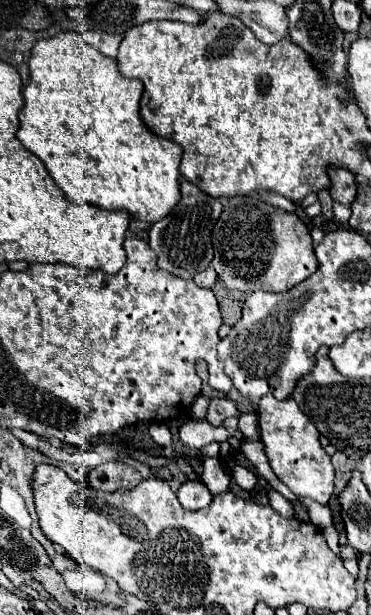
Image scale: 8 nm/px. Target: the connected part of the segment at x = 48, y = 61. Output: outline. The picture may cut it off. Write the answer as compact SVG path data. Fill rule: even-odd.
M59 31L49 39L35 41L27 63L29 85L23 89L25 107L19 113L21 127L17 131L21 145L45 163L55 183L71 201L91 203L111 211L125 209L147 223L163 219L181 199L179 163L183 151L181 145L151 133L141 121L139 101L143 95L143 83L137 79L125 79L119 73L115 59L89 47L75 31Z

